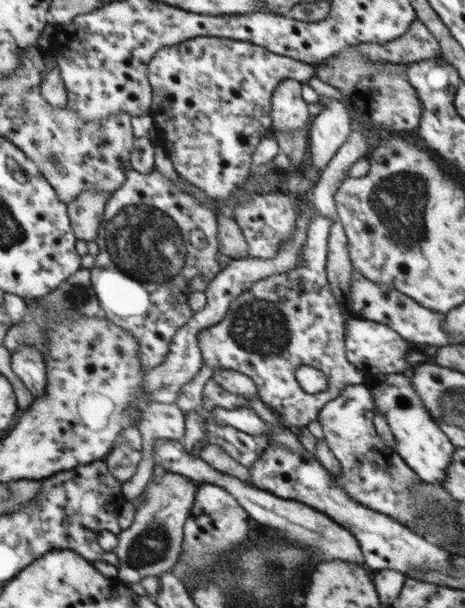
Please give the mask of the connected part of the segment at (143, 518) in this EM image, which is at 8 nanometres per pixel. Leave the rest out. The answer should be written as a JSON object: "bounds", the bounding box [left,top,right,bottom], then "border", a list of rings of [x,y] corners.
{"bounds":[117,472,199,584],"border":[[[171,472],[165,473],[159,481],[151,479],[145,487],[145,501],[136,507],[133,524],[117,534],[117,580],[127,584],[137,583],[149,576],[160,576],[176,565],[182,552],[185,521],[195,503],[199,483]]]}

